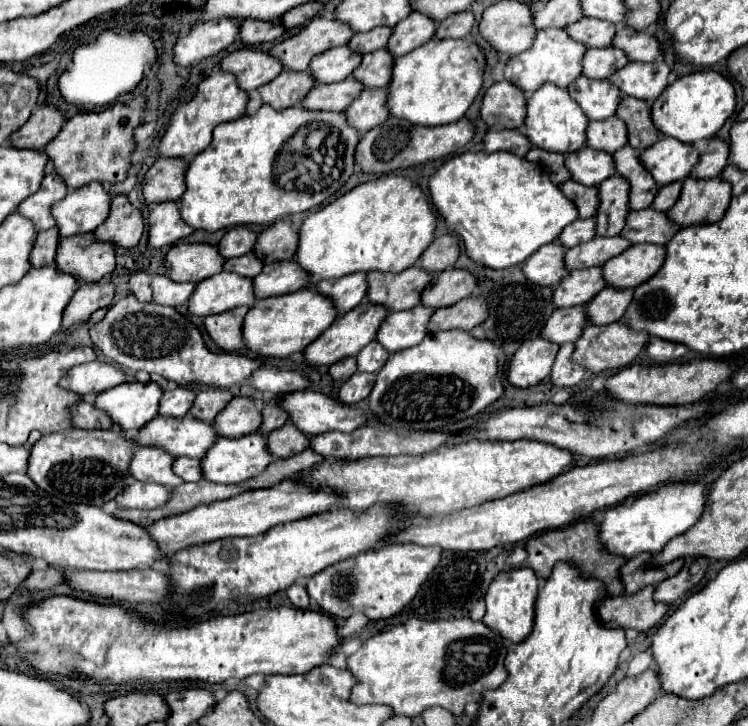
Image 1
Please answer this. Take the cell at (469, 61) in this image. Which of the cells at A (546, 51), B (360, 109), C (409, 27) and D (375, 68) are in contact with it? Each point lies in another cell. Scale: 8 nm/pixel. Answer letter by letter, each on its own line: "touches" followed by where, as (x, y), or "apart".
A: apart
B: touches (384, 102)
C: touches (414, 49)
D: touches (390, 73)

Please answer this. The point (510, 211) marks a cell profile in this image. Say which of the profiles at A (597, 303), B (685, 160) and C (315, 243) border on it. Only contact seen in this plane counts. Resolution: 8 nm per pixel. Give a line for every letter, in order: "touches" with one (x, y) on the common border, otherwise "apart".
A: apart
B: apart
C: touches (432, 207)

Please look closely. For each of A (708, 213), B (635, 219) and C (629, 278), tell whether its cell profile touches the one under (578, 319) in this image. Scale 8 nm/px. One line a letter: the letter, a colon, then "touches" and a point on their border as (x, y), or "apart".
A: apart
B: apart
C: apart

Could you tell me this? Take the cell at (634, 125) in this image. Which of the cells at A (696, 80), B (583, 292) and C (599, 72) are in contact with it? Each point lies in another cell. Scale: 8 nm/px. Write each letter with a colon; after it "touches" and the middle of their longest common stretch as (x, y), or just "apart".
A: touches (651, 120)
B: apart
C: apart

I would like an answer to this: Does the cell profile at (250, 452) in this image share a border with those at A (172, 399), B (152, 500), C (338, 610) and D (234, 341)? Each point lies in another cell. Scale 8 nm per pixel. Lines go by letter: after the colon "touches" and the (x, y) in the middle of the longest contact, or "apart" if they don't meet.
A: apart
B: apart
C: apart
D: apart

